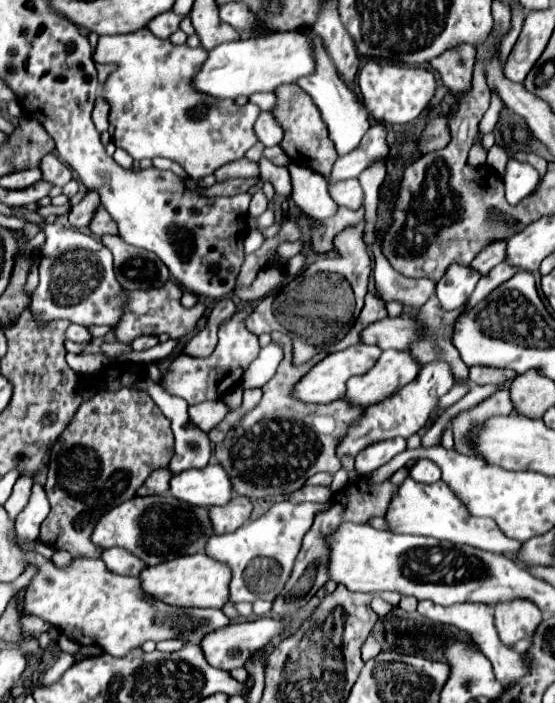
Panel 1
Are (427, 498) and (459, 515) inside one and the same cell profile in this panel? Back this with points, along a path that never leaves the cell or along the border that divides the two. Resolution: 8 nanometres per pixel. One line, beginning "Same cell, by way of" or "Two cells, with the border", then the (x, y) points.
Same cell, by way of (427, 503)

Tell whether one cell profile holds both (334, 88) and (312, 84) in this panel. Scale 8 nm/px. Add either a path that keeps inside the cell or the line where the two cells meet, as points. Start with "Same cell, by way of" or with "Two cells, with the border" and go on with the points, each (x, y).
Same cell, by way of (322, 88)

